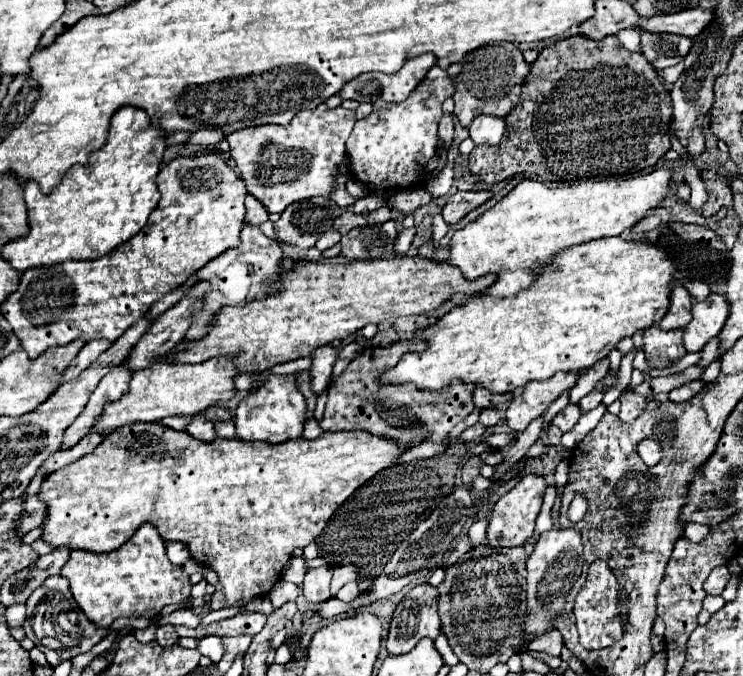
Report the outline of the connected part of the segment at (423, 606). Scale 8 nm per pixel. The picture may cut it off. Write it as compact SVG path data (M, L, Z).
M423 583L415 585L403 601L397 605L389 637L387 637L387 651L389 655L405 655L409 653L423 637L437 639L441 633L441 623L435 605L437 589Z

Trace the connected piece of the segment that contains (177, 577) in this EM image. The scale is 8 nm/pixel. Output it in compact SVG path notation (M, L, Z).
M141 525L131 541L115 549L115 553L91 553L91 551L71 551L67 565L61 569L61 575L67 577L69 589L79 603L81 611L99 627L109 627L119 617L153 617L165 605L177 605L189 599L191 583L179 565L173 565L165 553L165 541L159 537L153 525Z

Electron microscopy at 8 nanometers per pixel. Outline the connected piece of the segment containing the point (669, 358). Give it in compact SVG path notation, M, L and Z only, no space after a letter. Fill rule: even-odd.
M651 327L643 331L645 339L645 357L651 367L667 367L675 359L683 357L687 351L681 341L683 331L663 331L659 327Z

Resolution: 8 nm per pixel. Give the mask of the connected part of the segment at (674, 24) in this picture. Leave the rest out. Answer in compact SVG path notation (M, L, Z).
M693 7L693 9L685 9L683 13L641 19L639 27L653 29L657 33L675 33L675 35L685 35L685 37L697 37L713 21L713 17L715 17L713 9Z

